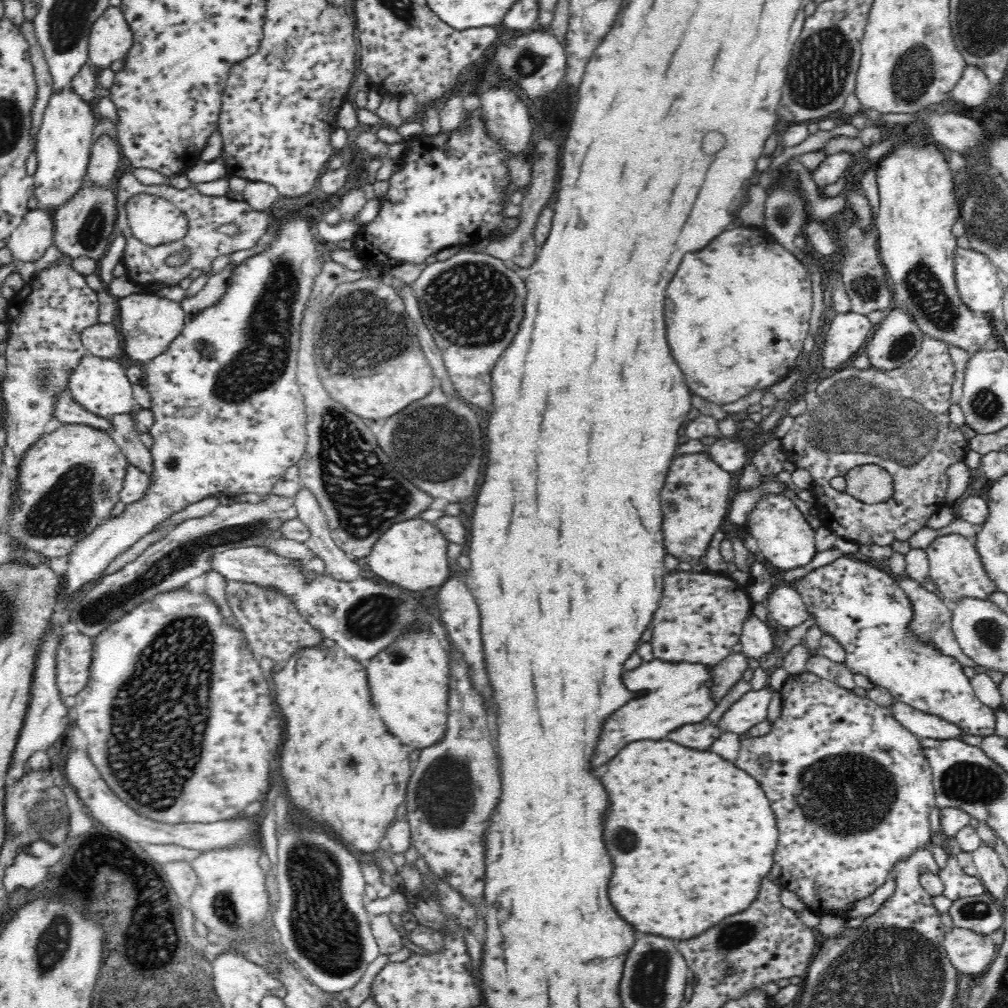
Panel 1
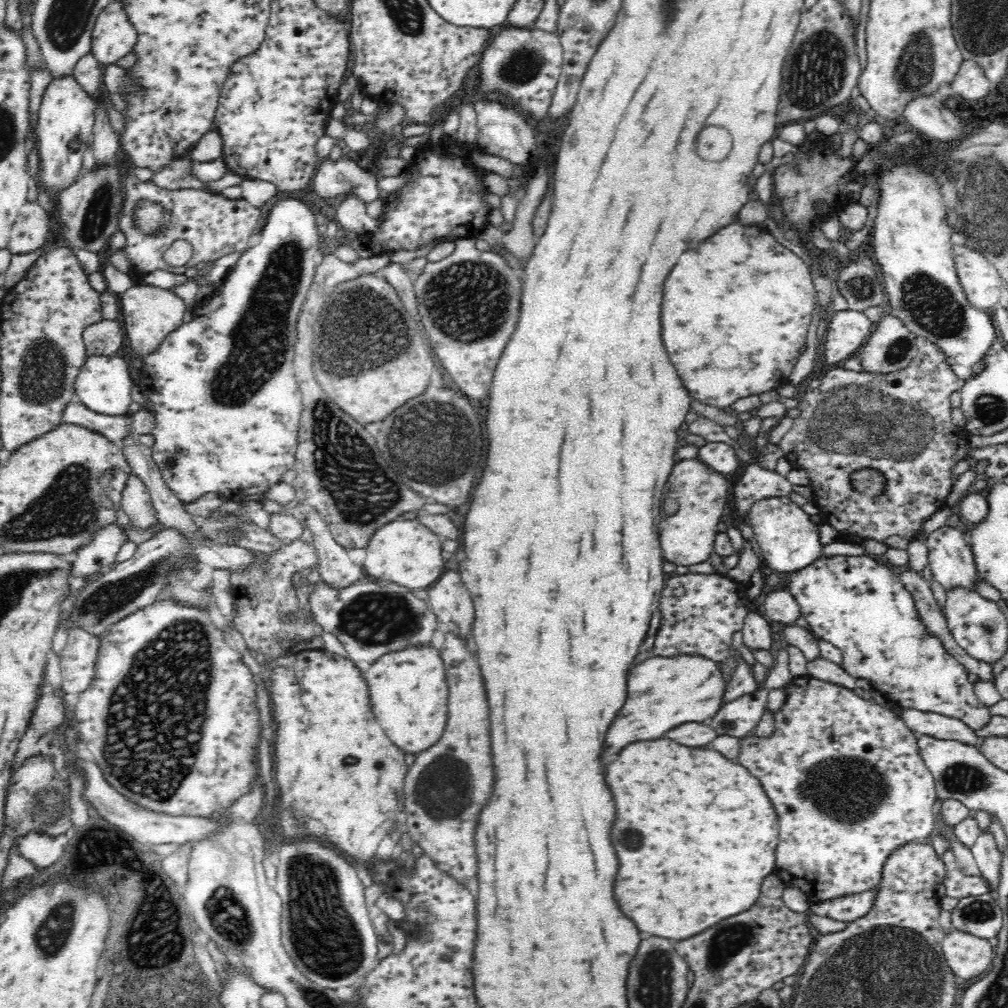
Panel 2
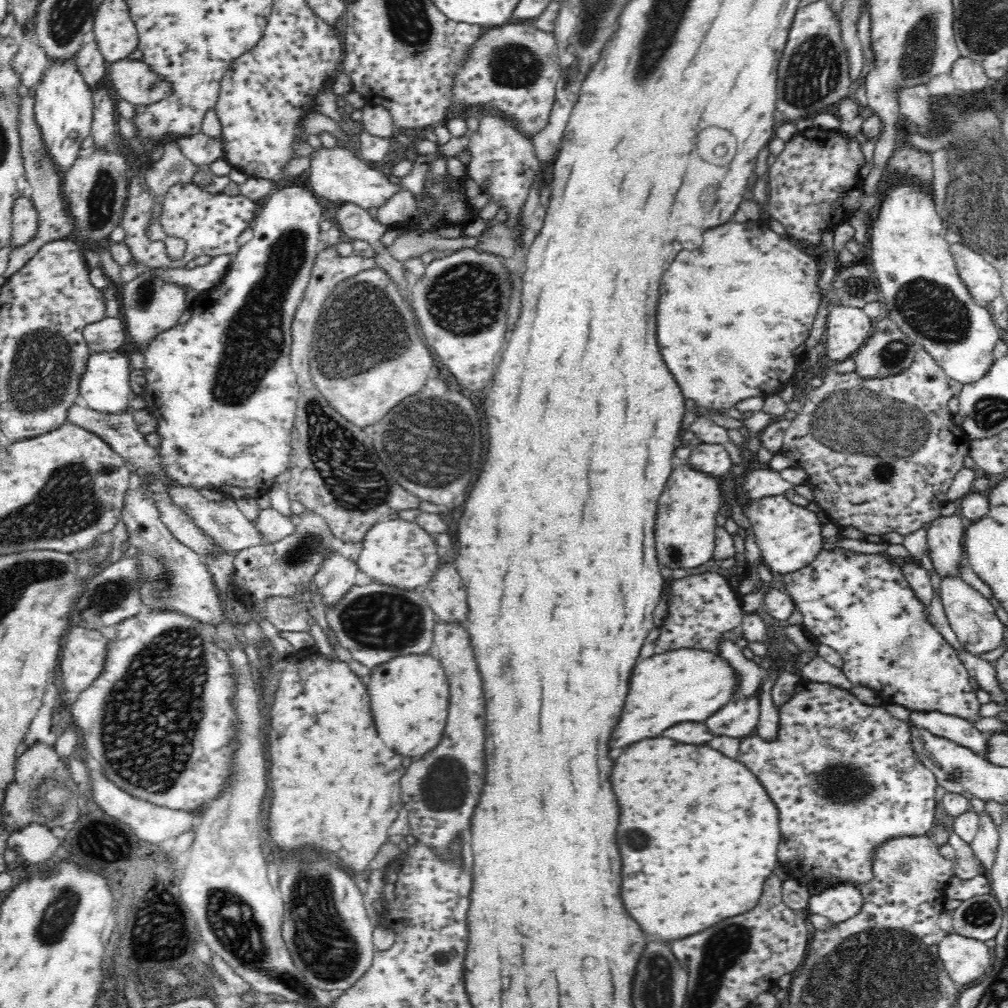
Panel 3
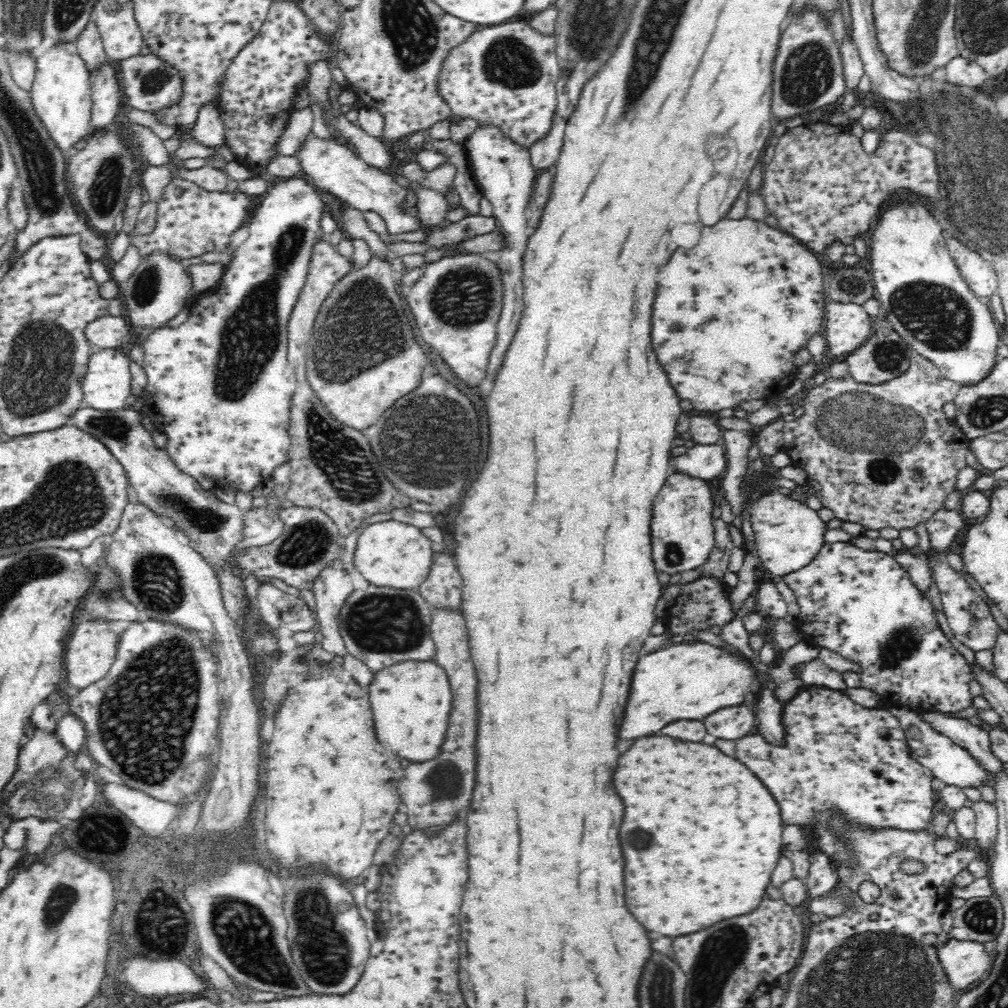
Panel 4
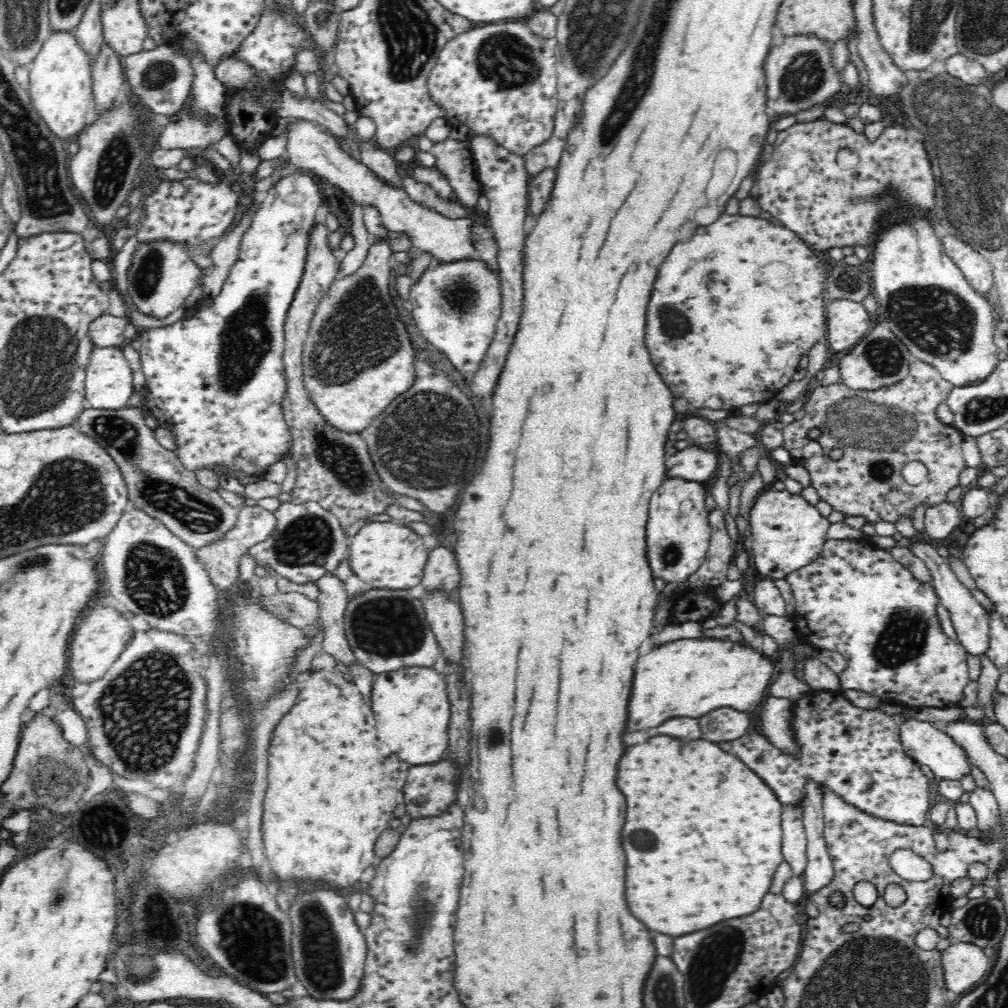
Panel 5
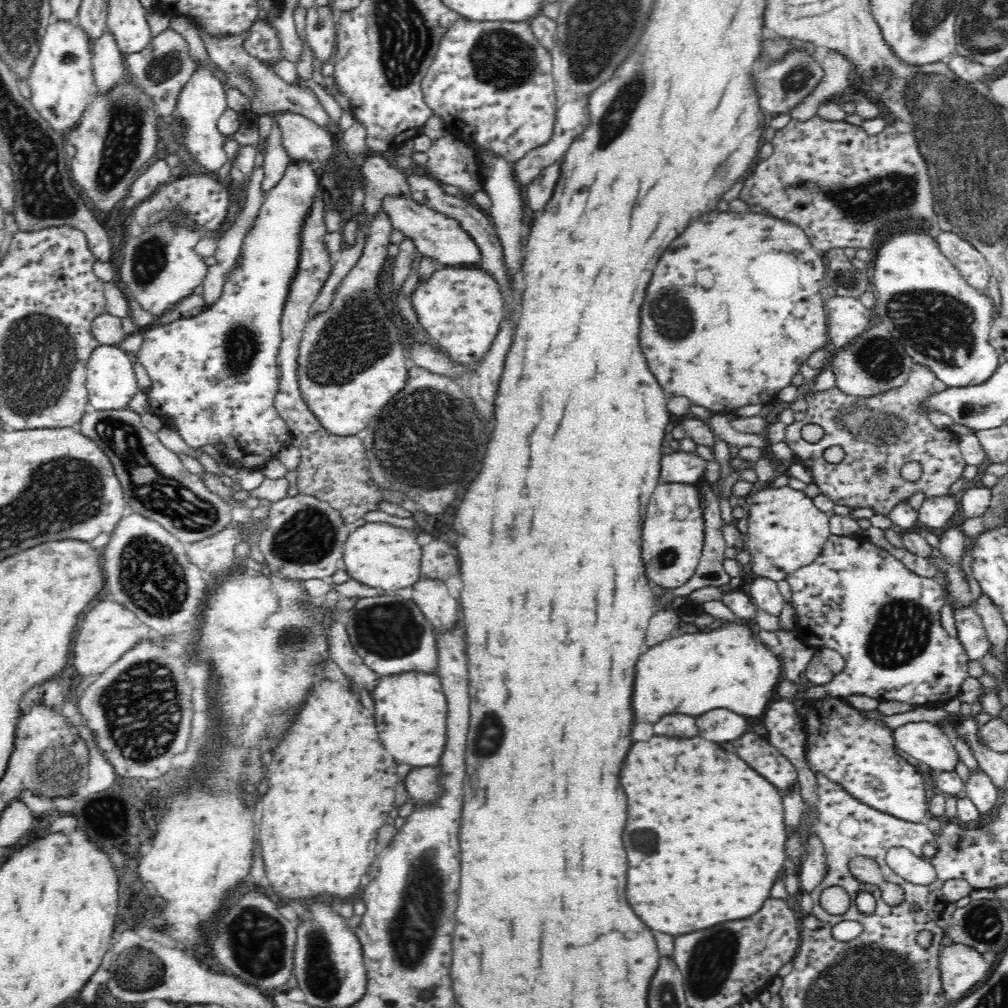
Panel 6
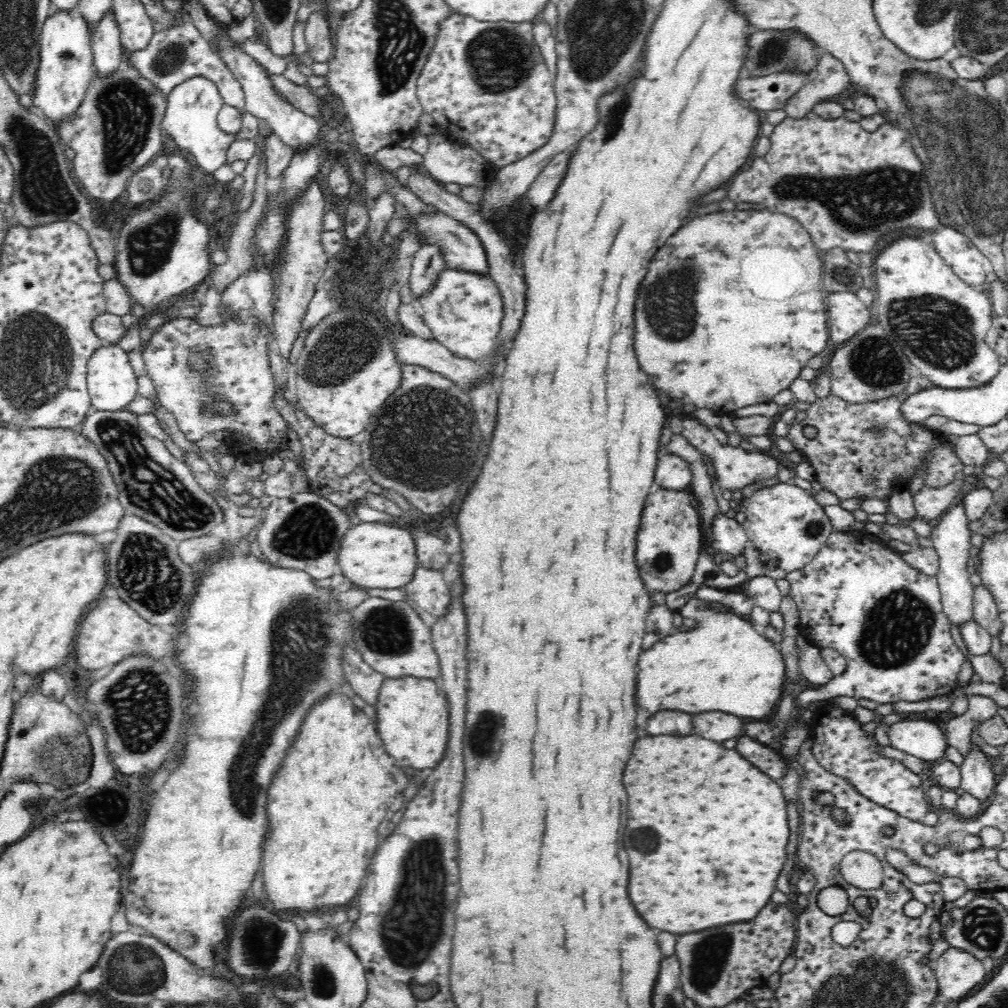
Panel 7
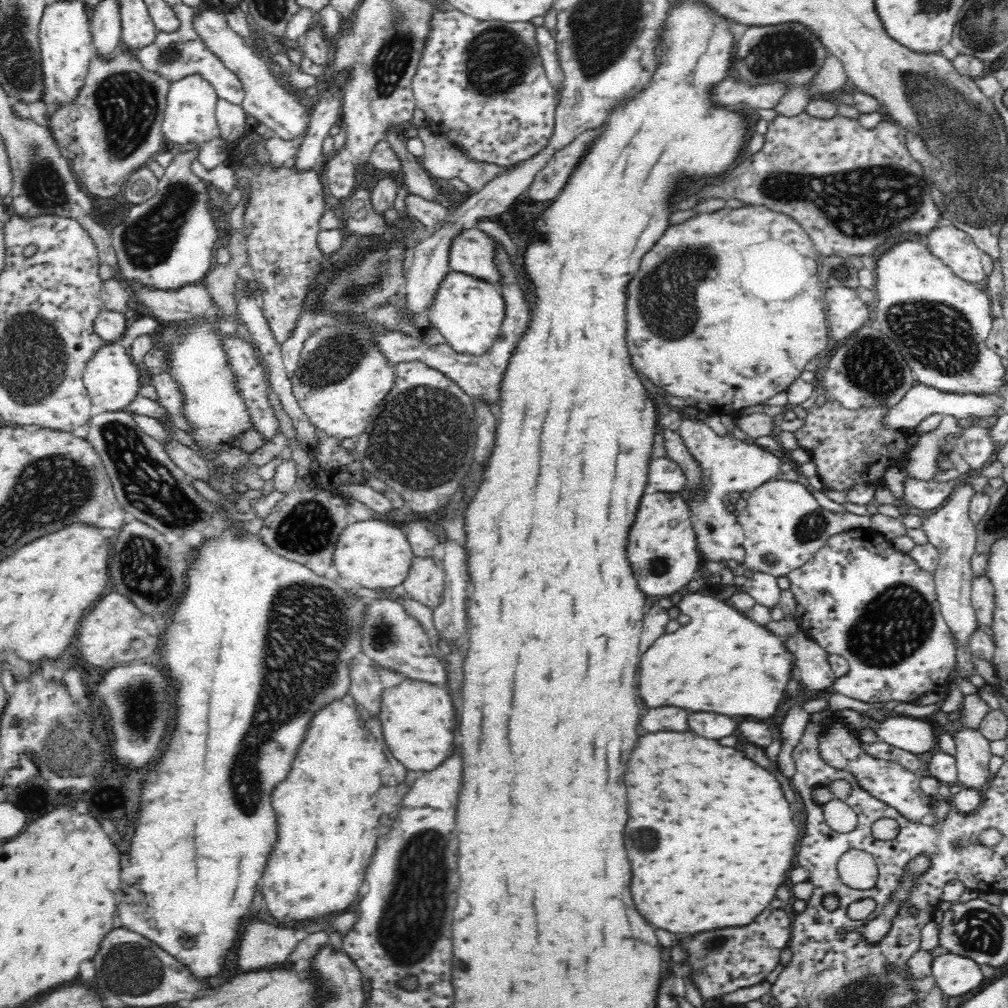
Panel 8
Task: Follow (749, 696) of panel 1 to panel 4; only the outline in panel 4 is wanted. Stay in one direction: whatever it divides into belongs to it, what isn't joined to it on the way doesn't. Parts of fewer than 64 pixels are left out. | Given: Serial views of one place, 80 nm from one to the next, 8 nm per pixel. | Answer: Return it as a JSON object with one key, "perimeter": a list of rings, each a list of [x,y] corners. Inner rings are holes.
{"perimeter":[[[736,706],[736,708],[722,708],[710,716],[706,716],[702,722],[706,726],[706,732],[714,736],[716,740],[736,740],[746,734],[750,734],[756,715],[750,706]]]}

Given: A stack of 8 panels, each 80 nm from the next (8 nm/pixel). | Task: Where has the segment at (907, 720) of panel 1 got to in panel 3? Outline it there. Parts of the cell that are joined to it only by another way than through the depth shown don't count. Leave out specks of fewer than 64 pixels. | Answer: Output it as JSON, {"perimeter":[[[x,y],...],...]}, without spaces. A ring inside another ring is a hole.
{"perimeter":[[[912,711],[910,719],[914,725],[930,729],[936,736],[946,737],[987,759],[988,735],[977,729],[972,721],[938,711]]]}

